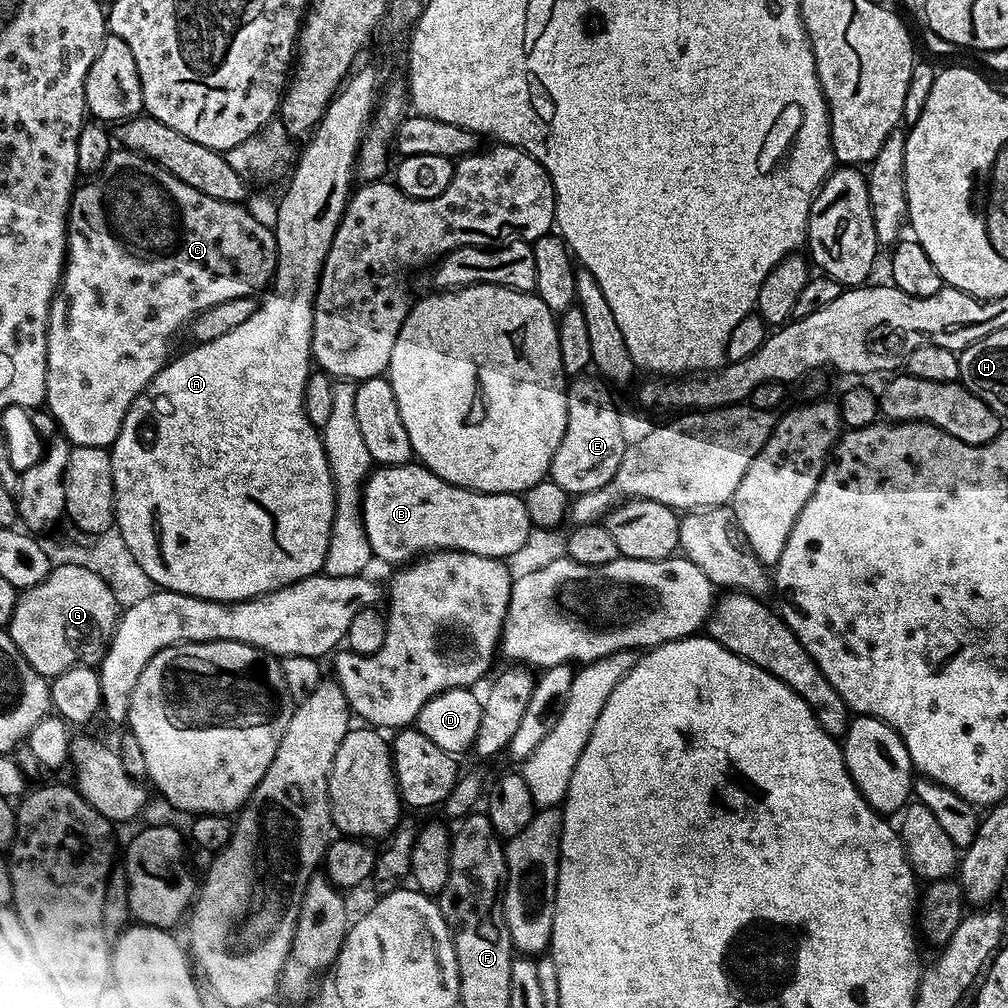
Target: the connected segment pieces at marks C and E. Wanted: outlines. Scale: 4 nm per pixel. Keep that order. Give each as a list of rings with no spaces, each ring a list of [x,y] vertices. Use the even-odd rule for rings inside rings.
[[[121,151],[107,174],[99,177],[93,184],[96,184],[93,188],[91,186],[84,188],[79,201],[76,260],[72,276],[68,279],[68,288],[64,291],[64,297],[56,315],[54,337],[56,370],[53,378],[53,405],[55,415],[73,437],[89,442],[104,442],[100,440],[111,441],[115,437],[116,431],[120,429],[122,418],[126,414],[126,408],[130,406],[138,390],[142,390],[142,386],[146,386],[148,379],[156,372],[162,360],[160,347],[163,346],[168,331],[176,323],[179,325],[181,321],[192,316],[196,309],[203,307],[206,303],[214,303],[216,300],[226,298],[246,298],[258,302],[272,291],[280,269],[280,233],[273,225],[271,228],[250,205],[240,202],[238,197],[223,196],[214,194],[210,190],[202,190],[202,186],[194,186],[194,182],[186,182],[182,174],[174,174],[174,170],[166,170],[166,166],[162,166],[149,156],[143,156],[141,152]]]
[[[581,374],[569,383],[566,394],[566,434],[554,450],[550,479],[569,494],[598,490],[610,482],[622,462],[626,447],[620,412],[608,393],[609,385],[592,374]]]

